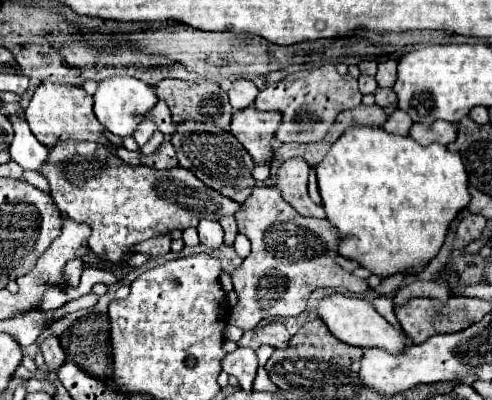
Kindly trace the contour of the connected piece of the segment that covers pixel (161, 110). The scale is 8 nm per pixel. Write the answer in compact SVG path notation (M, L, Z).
M158 100L158 104L156 104L156 106L150 110L150 114L146 114L144 118L146 120L154 120L164 134L172 134L172 132L174 132L170 112L168 112L168 108L166 108L166 104L164 104L162 100Z

